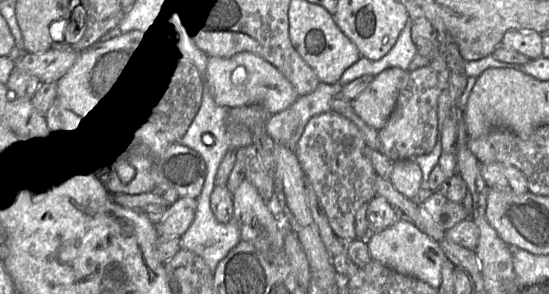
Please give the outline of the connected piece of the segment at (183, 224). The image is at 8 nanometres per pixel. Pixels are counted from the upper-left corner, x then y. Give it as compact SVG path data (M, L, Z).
M178 196L178 198L167 207L161 220L156 223L158 235L181 236L193 221L196 207L196 198Z

